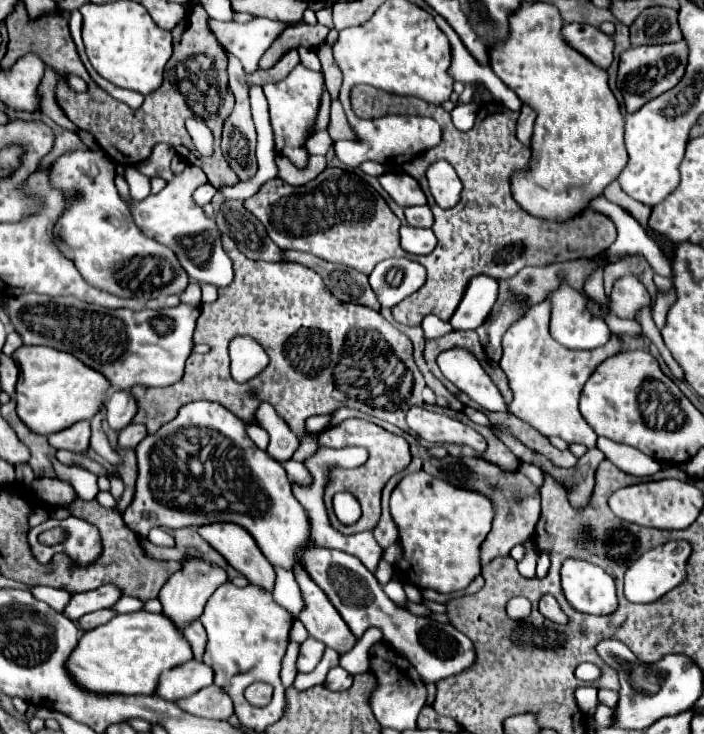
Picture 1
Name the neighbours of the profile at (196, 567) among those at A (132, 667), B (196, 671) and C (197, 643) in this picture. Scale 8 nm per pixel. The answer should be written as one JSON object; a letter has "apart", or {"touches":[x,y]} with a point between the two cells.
{"A":{"touches":[171,620]},"B":"apart","C":{"touches":[189,622]}}

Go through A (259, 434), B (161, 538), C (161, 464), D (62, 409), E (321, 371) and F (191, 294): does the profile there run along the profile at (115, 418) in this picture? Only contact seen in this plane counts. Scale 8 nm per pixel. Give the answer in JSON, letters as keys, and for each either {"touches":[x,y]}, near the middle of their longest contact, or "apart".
{"A":"apart","B":"apart","C":"apart","D":{"touches":[105,400]},"E":{"touches":[136,404]},"F":"apart"}

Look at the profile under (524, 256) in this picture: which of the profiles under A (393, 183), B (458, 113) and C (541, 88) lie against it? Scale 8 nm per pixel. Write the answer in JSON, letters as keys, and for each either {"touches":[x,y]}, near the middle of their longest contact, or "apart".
{"A":{"touches":[417,182]},"B":{"touches":[460,129]},"C":{"touches":[525,210]}}

